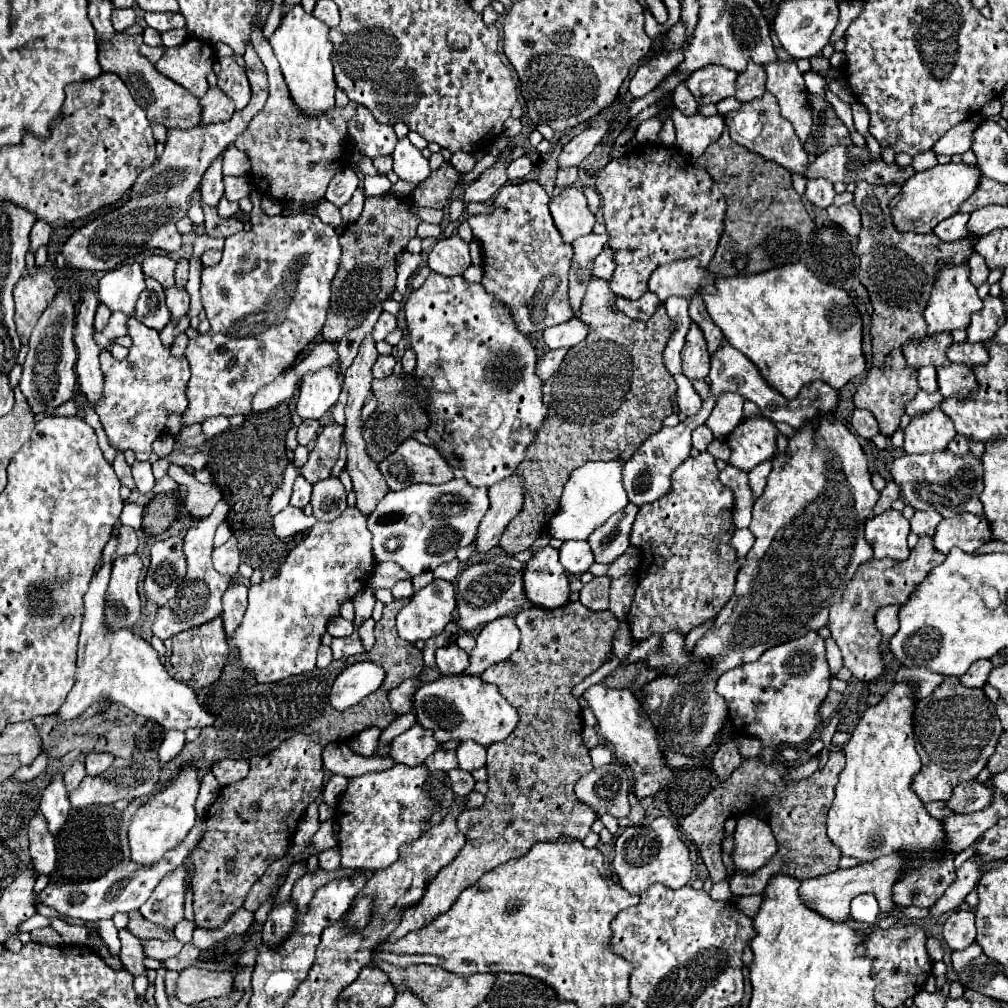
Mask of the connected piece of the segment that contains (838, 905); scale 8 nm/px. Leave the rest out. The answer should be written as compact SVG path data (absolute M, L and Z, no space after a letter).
M888 854L888 856L882 856L874 862L858 864L850 870L836 870L836 872L816 876L816 878L804 878L804 880L800 880L798 892L800 892L802 902L810 910L824 914L824 918L828 918L832 922L848 920L850 918L850 900L858 894L864 894L864 892L872 892L880 902L880 912L888 914L894 908L892 898L890 898L892 884L900 878L900 872L904 870L904 866L906 866L906 860L900 854Z

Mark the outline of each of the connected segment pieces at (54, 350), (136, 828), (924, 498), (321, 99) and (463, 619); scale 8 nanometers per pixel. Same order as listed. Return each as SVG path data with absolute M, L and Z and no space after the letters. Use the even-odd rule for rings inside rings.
M60 292L52 300L52 304L46 308L42 318L32 330L30 336L30 350L26 356L26 362L22 366L22 380L20 380L20 390L28 398L30 410L36 416L42 416L46 410L56 408L64 404L66 400L74 398L76 392L76 374L74 374L74 364L76 364L76 344L72 338L74 332L74 320L76 320L76 306L70 298L70 294Z
M184 770L184 774L176 776L174 782L164 788L162 792L158 792L156 796L152 796L132 818L130 824L130 854L132 860L140 866L154 866L156 862L160 862L160 858L164 858L164 854L168 850L174 850L174 846L178 846L190 832L190 828L194 826L196 820L196 812L194 812L194 802L198 796L198 774L196 770Z
M950 450L934 452L934 454L922 454L922 456L910 456L904 454L894 460L892 464L892 482L900 486L902 492L906 492L908 504L916 510L938 510L944 518L952 518L956 514L976 514L982 516L980 506L980 490L982 490L982 462L968 456L954 456Z
M302 4L292 6L284 16L276 32L270 36L270 44L274 48L274 54L280 62L284 80L290 88L290 94L298 108L308 116L320 116L328 108L334 106L334 72L332 72L332 42L328 40L328 26L308 14Z
M472 564L460 576L456 584L456 624L464 632L474 632L494 618L508 616L516 612L526 602L522 572L510 566L492 566L492 564Z

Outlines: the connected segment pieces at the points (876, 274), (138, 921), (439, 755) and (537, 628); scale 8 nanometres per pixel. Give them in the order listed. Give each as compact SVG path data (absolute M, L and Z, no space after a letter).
M856 182L854 206L862 214L862 232L858 236L860 256L860 282L870 292L874 304L872 314L872 364L882 368L886 356L892 350L902 350L908 340L922 340L928 334L924 322L924 306L930 298L936 274L940 266L960 266L974 254L974 238L964 242L940 242L936 234L898 232L890 216L890 200L898 194L900 184L872 186L868 182Z
M138 910L130 912L130 922L128 922L128 930L138 936L140 940L144 938L158 938L158 940L168 940L168 938L174 938L174 932L172 930L160 930L160 926L156 926L154 922L148 922Z
M438 746L436 754L432 754L426 760L428 770L444 770L444 772L448 772L448 770L456 768L456 764L458 764L456 762L456 752L454 750L444 750L442 746Z
M568 602L556 610L544 610L538 606L522 606L516 614L516 624L522 630L522 644L520 648L504 662L490 666L482 680L496 684L500 694L518 710L520 722L516 730L498 744L488 748L488 792L486 802L480 808L464 808L456 820L458 830L466 836L466 846L460 854L440 870L440 874L432 880L426 888L424 898L410 910L402 914L398 928L390 934L390 942L406 936L408 932L423 928L432 918L446 912L454 898L468 886L472 886L484 872L512 860L520 858L528 852L534 842L552 842L556 838L570 836L576 840L584 840L590 832L592 822L598 818L592 806L584 806L574 794L574 784L578 782L580 774L592 770L588 748L582 742L582 720L580 720L580 706L578 700L572 698L570 690L580 684L588 674L596 672L610 656L614 634L618 630L618 620L610 610L592 612L580 602Z

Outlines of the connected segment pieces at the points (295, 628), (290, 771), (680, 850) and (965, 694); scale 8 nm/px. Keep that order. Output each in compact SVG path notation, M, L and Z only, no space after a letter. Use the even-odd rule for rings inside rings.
M348 506L334 522L316 522L288 552L284 564L272 580L250 586L244 620L234 636L228 638L228 646L238 652L242 668L248 668L256 682L278 682L282 678L314 670L316 648L322 644L320 640L326 634L328 620L340 616L340 606L352 600L366 586L374 564L376 560L372 554L372 534L366 528L366 516L360 514L358 506Z
M294 734L292 738L288 738L288 742L282 742L266 756L250 758L250 772L242 782L222 788L220 796L206 814L206 832L190 856L190 882L194 886L194 922L198 928L216 930L242 908L244 898L248 896L248 890L254 886L254 882L262 878L272 862L280 860L286 854L290 846L290 836L294 836L298 820L302 818L308 804L322 794L322 786L324 766L320 738L316 738L316 734Z
M664 816L656 818L650 824L624 828L616 840L616 854L614 854L612 866L620 878L620 884L630 894L642 894L654 882L666 884L676 890L676 888L686 886L692 876L692 862L690 862L688 846L680 840L676 828Z
M948 678L930 698L918 700L912 724L916 750L922 758L922 770L914 776L912 790L924 804L948 800L954 786L972 780L986 766L1002 734L994 702L986 698L982 688L962 686L958 678Z

